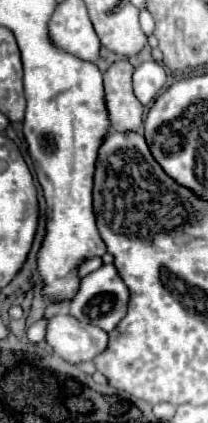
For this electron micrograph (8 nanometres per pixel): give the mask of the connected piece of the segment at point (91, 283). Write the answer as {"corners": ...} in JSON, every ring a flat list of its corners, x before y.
{"corners":[[102,265,98,271,94,271,82,279,80,291,70,301,70,315,82,323,96,325,96,327,110,333,120,323,120,319,124,317,124,313,128,309,128,301,130,301,128,287,124,285,116,267,114,265]]}

